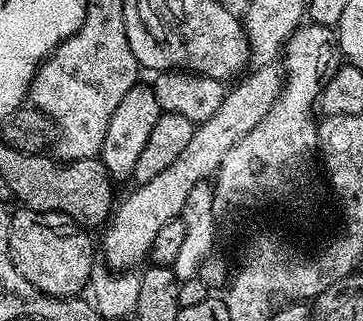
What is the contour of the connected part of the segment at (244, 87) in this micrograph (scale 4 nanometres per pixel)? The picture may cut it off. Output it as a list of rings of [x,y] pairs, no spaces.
[[[271,63],[250,72],[245,80],[226,93],[221,106],[211,118],[196,125],[193,140],[189,140],[185,152],[181,152],[181,156],[169,168],[165,168],[165,172],[153,176],[153,180],[138,183],[134,187],[136,190],[124,202],[122,199],[118,203],[109,225],[102,231],[102,261],[112,271],[130,271],[142,258],[150,255],[153,239],[157,237],[161,224],[169,224],[169,220],[182,215],[185,196],[189,196],[193,184],[210,179],[218,171],[221,160],[225,160],[225,152],[229,152],[237,140],[253,132],[253,128],[269,113],[283,87],[282,69],[276,63]]]

